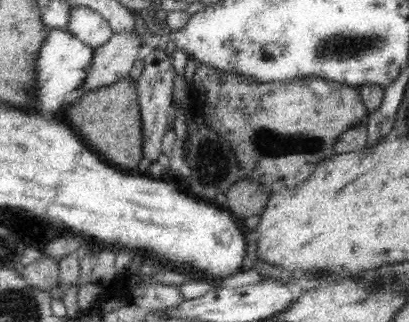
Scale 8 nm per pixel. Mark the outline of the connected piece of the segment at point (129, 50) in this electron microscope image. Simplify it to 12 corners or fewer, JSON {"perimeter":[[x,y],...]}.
{"perimeter":[[136,32],[113,34],[94,49],[84,84],[68,97],[128,77],[142,58]]}

